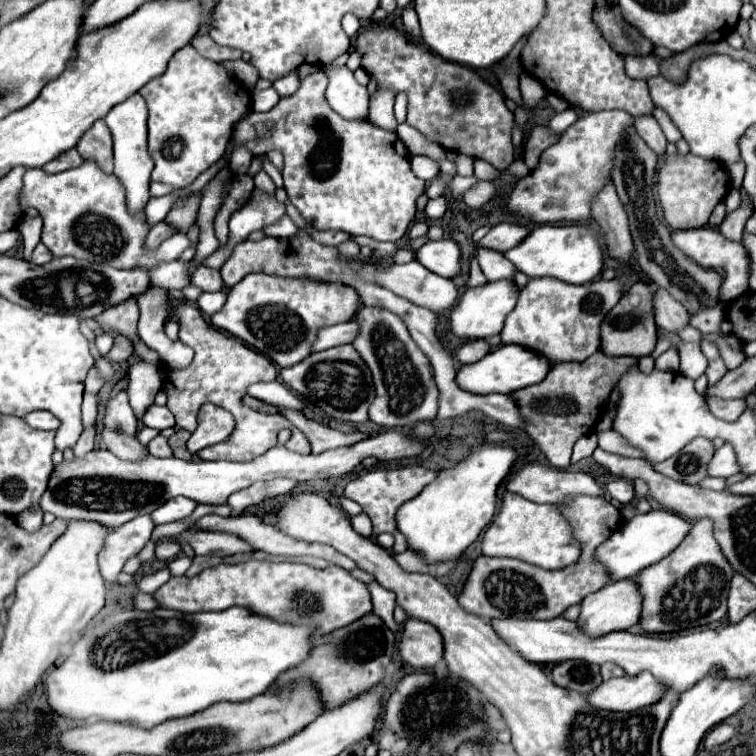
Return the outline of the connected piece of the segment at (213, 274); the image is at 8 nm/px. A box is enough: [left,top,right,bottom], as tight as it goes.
[193,267,223,291]

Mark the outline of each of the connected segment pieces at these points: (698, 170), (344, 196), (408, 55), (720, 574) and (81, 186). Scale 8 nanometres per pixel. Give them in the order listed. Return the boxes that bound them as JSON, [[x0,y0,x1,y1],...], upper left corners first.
[[657,155,731,229],[235,69,423,241],[355,29,515,171],[635,519,733,633],[19,161,193,269]]

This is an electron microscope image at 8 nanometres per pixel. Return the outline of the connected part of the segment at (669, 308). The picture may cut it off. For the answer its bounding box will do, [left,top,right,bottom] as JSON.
[655,289,689,333]

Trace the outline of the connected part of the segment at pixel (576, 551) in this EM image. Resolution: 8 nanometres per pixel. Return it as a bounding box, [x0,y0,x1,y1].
[481,491,581,569]

